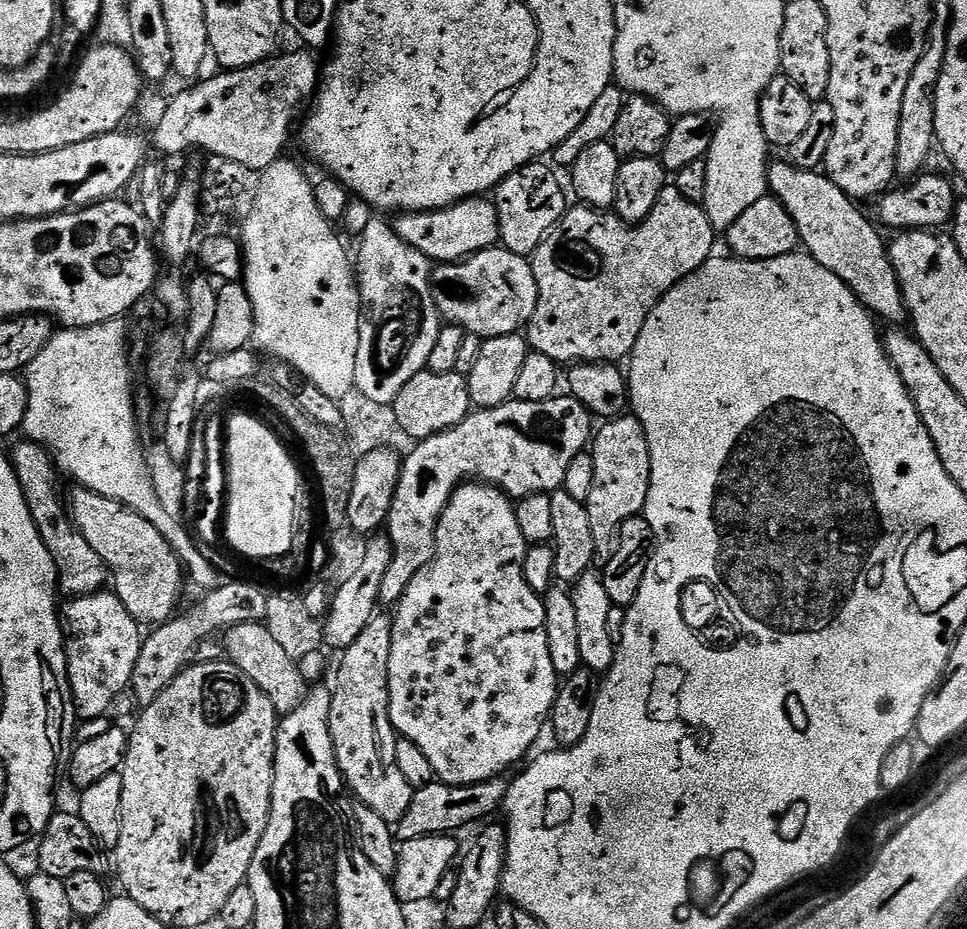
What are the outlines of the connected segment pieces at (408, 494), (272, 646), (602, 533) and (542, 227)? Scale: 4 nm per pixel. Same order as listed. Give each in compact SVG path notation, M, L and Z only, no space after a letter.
M557 394L551 400L542 402L522 402L513 398L496 408L473 410L458 426L419 441L413 447L416 449L408 457L406 455L403 457L394 502L386 521L386 535L392 546L392 561L390 570L386 570L386 578L382 582L381 601L385 605L388 603L389 606L400 601L406 586L410 586L414 574L418 574L418 570L426 567L432 559L436 524L440 520L442 510L465 478L472 482L491 484L513 501L539 492L554 493L563 489L570 462L589 447L594 436L592 423L594 423L592 413L571 394Z
M266 624L234 625L227 629L226 636L226 656L230 663L242 670L242 674L246 674L246 678L250 678L250 682L254 682L254 686L258 686L258 690L262 690L262 694L272 700L277 713L294 711L304 700L306 683L299 672L297 661L290 659L282 650L281 644L270 634Z
M635 414L617 416L616 419L601 425L590 444L594 478L586 505L590 518L590 532L593 534L595 559L601 565L605 565L612 557L616 533L619 532L622 522L643 513L650 490L652 467L648 439Z
M544 162L528 164L507 176L494 190L500 244L516 255L531 257L532 252L538 250L542 238L550 234L552 227L563 218L570 207L570 201L564 197L564 188L554 174L556 172L548 164L547 166Z

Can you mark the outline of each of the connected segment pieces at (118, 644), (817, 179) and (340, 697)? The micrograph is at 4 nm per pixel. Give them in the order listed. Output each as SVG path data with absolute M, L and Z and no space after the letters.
M101 590L89 596L77 596L67 602L69 604L62 608L62 631L65 635L64 652L68 655L68 684L72 688L72 702L81 721L96 720L106 715L112 703L119 698L120 691L123 688L125 691L131 685L134 662L138 662L142 643L142 628L117 598L115 591Z
M791 162L783 163L769 163L768 192L780 200L782 206L786 206L790 218L794 218L794 226L800 235L800 244L806 249L808 255L813 256L822 266L826 266L830 274L838 274L838 278L846 282L846 286L859 298L860 303L881 321L889 320L887 323L892 326L903 325L906 320L904 295L896 280L892 259L888 257L889 245L886 240L884 244L879 230L864 217L864 212L860 209L863 207L857 201L850 199L845 192L838 190L838 186L834 186L832 179L825 176L823 171L807 172L801 168L795 168Z
M373 615L372 621L354 638L352 645L339 653L340 669L336 681L330 684L330 738L334 742L336 765L344 778L347 791L356 795L355 799L364 804L374 814L378 814L388 824L396 825L406 814L414 789L407 784L402 771L395 762L395 746L398 733L392 726L388 713L388 667L390 666L390 642L392 641L392 616Z

